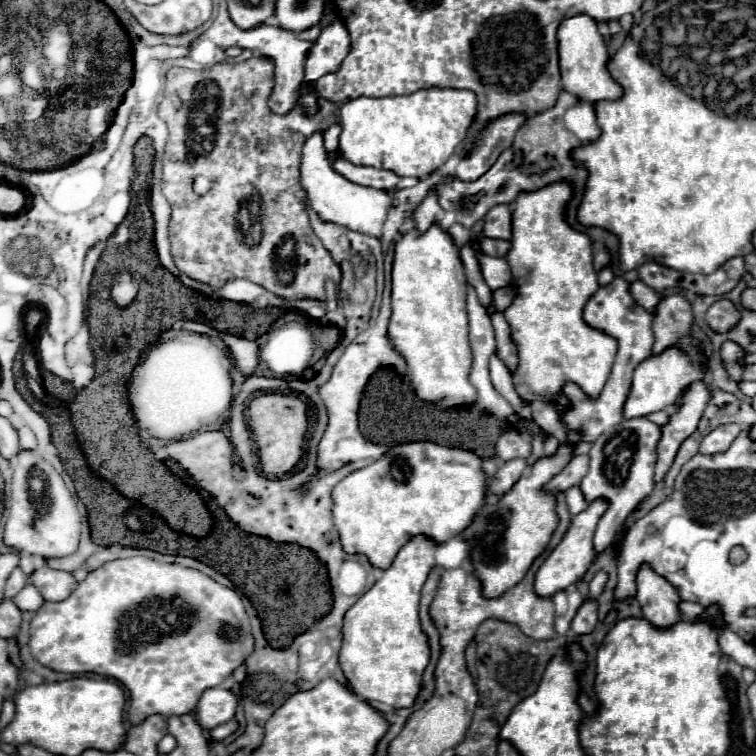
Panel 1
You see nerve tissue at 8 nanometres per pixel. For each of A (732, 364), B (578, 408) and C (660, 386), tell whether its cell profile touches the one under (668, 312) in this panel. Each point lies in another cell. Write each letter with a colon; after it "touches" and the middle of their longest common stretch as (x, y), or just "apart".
A: apart
B: touches (651, 332)
C: touches (670, 344)

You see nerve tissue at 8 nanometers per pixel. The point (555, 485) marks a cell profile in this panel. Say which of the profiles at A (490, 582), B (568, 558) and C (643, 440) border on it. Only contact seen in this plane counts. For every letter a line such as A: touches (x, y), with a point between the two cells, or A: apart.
A: touches (555, 475)
B: apart
C: touches (587, 469)

